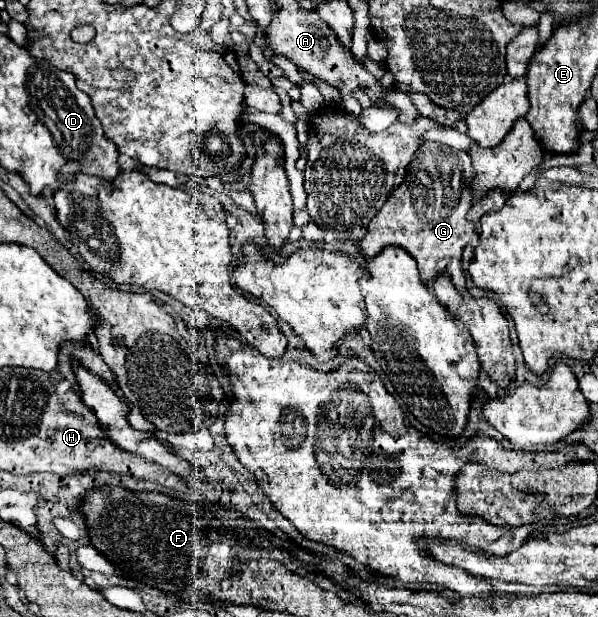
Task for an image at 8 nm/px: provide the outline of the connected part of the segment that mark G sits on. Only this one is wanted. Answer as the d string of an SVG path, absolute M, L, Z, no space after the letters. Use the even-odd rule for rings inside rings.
M427 142L427 148L421 148L407 168L405 181L394 188L385 206L371 220L369 232L361 240L363 252L375 256L387 244L397 244L417 260L425 284L437 274L447 272L451 274L455 288L465 294L461 252L477 236L477 226L467 220L467 212L473 206L469 178L473 178L473 168L467 152L455 152L445 144Z

